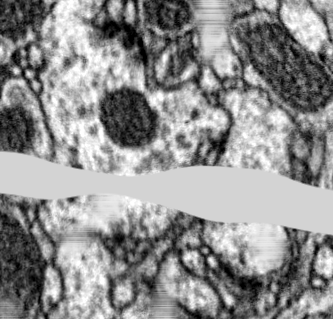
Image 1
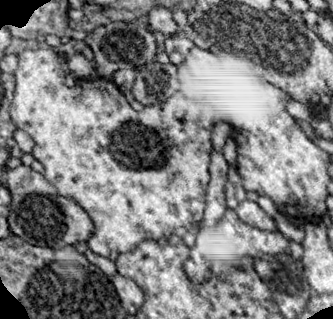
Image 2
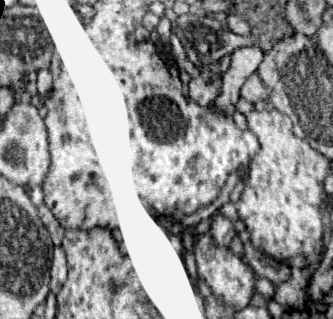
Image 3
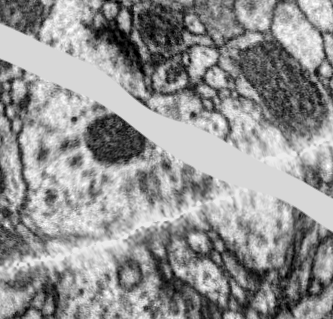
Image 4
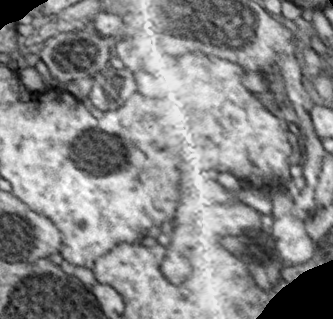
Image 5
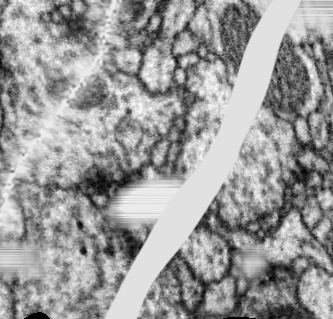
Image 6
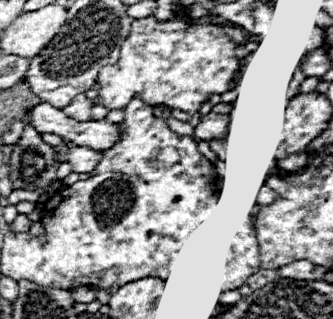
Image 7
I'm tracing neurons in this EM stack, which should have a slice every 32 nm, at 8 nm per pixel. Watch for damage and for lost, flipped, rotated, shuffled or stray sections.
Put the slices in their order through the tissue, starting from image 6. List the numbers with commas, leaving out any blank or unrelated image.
6, 7, 3, 4, 1, 5, 2

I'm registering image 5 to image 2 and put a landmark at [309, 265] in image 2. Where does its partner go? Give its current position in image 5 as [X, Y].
[281, 236]

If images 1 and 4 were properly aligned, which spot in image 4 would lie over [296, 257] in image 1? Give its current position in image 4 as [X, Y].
[297, 255]

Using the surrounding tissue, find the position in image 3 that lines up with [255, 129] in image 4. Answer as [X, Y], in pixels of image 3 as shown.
[284, 145]

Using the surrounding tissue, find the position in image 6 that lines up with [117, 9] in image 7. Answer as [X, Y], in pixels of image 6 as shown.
[303, 109]

